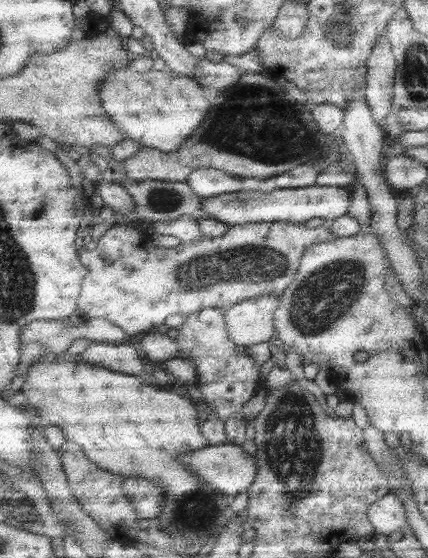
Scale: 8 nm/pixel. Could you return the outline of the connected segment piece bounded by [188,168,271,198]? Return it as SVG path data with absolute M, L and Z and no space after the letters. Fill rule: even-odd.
M199 169L190 175L188 184L204 198L240 191L271 190L267 184L256 182L254 178L238 178L228 171L217 169Z

